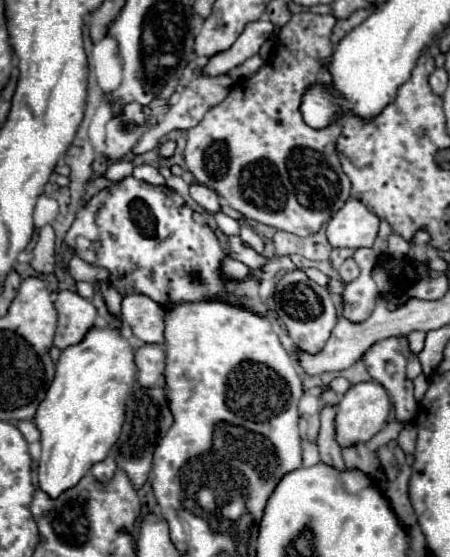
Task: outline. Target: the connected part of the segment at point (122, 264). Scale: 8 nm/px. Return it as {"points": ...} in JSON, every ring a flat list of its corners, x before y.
{"points":[[125,177,111,189,100,193,101,209,97,213,95,223,97,223,97,239,101,241,101,245,97,247,95,263,109,271,109,281,101,281,99,291,113,317,121,319,121,301,125,295,147,295,167,311,179,303,223,301,267,317,265,301,259,297,259,279,253,275,247,275,245,279,225,279,223,275,225,251,221,247,217,233,209,225,199,225,193,221,193,209,183,201,181,195,173,193,167,187,157,187,147,181,139,181,135,177]]}

